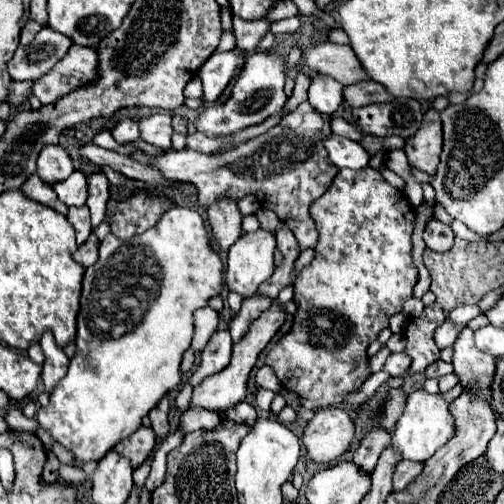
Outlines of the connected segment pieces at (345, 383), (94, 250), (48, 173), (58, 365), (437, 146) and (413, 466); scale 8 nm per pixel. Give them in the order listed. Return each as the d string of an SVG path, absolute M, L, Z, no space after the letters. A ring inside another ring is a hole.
M342 168L332 186L328 188L328 192L324 196L320 196L312 208L312 218L316 220L316 226L318 226L318 244L316 244L316 258L312 260L312 264L308 264L298 276L296 276L296 282L294 282L294 302L298 304L298 312L294 316L294 324L292 324L292 330L288 334L284 334L276 346L272 346L272 350L268 352L266 356L266 366L270 366L274 370L274 374L278 376L282 388L288 388L292 392L298 394L300 398L300 404L306 408L306 410L320 410L320 408L328 408L328 406L340 406L346 398L346 394L352 394L356 390L360 390L360 386L366 382L366 378L372 374L370 368L368 368L368 346L370 342L374 342L380 334L380 330L388 328L388 318L392 314L398 314L402 312L402 304L404 300L412 298L412 288L418 280L418 270L410 258L410 250L412 250L412 242L410 242L410 236L412 236L412 230L414 230L414 208L410 206L410 202L406 200L406 196L396 190L394 186L390 186L382 172L380 170L374 170L374 168L366 168L366 170L348 170L348 168Z
M90 234L90 238L74 252L74 260L78 264L82 264L84 268L92 266L98 260L98 246L100 246L100 242L98 242L96 234Z
M46 146L38 156L38 176L46 184L56 184L74 172L74 164L62 146Z
M44 332L40 346L44 350L44 366L42 366L42 382L44 382L44 390L48 394L52 394L54 386L60 382L60 378L66 374L68 370L68 356L56 346L54 336L50 336L50 332Z
M430 108L424 114L420 130L406 140L404 152L412 168L426 174L436 172L442 152L442 122L440 122L440 114L434 108Z
M402 460L398 466L396 466L396 472L394 472L394 490L404 490L406 486L410 486L410 482L416 480L416 476L424 470L424 464L422 462L410 462L410 460Z

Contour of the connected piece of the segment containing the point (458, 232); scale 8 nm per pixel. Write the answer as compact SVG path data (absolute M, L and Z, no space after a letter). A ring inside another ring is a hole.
M454 219L451 223L451 228L456 237L462 238L467 241L481 241L481 235L476 234L469 230L462 222L459 220Z

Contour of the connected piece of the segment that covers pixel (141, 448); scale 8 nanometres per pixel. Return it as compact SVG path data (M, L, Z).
M140 426L132 436L120 440L112 450L122 454L124 458L128 458L132 462L132 466L138 468L154 448L156 448L154 430Z

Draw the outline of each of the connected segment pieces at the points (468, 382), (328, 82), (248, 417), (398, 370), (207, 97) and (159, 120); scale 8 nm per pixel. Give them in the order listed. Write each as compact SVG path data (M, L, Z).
M468 326L454 342L452 366L464 390L474 390L474 394L484 394L490 400L490 382L494 378L496 362L474 346L474 332Z
M316 74L314 80L310 82L308 88L308 102L320 112L320 114L334 114L340 106L340 102L344 100L342 96L344 86L340 82L336 82L330 76L324 74Z
M240 402L240 404L232 406L232 408L226 410L222 416L228 418L228 420L234 420L234 422L248 424L248 426L252 426L252 424L256 422L256 410L254 410L250 404L246 404L246 402Z
M404 352L400 354L390 354L384 370L390 374L390 376L402 376L404 372L408 372L410 368L410 356L406 356Z
M222 52L212 54L198 70L198 78L202 80L204 90L204 102L212 104L218 100L222 90L228 86L230 78L236 70L236 56L234 52Z
M158 112L152 116L146 116L140 120L140 138L146 140L148 144L156 146L156 148L164 148L168 150L170 138L172 138L172 114L166 112Z

